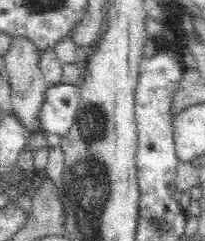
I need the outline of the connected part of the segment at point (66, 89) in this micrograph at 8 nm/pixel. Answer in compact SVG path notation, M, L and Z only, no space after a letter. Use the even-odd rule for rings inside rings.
M57 83L46 90L45 101L41 105L41 122L45 133L60 137L69 134L80 102L80 85Z

